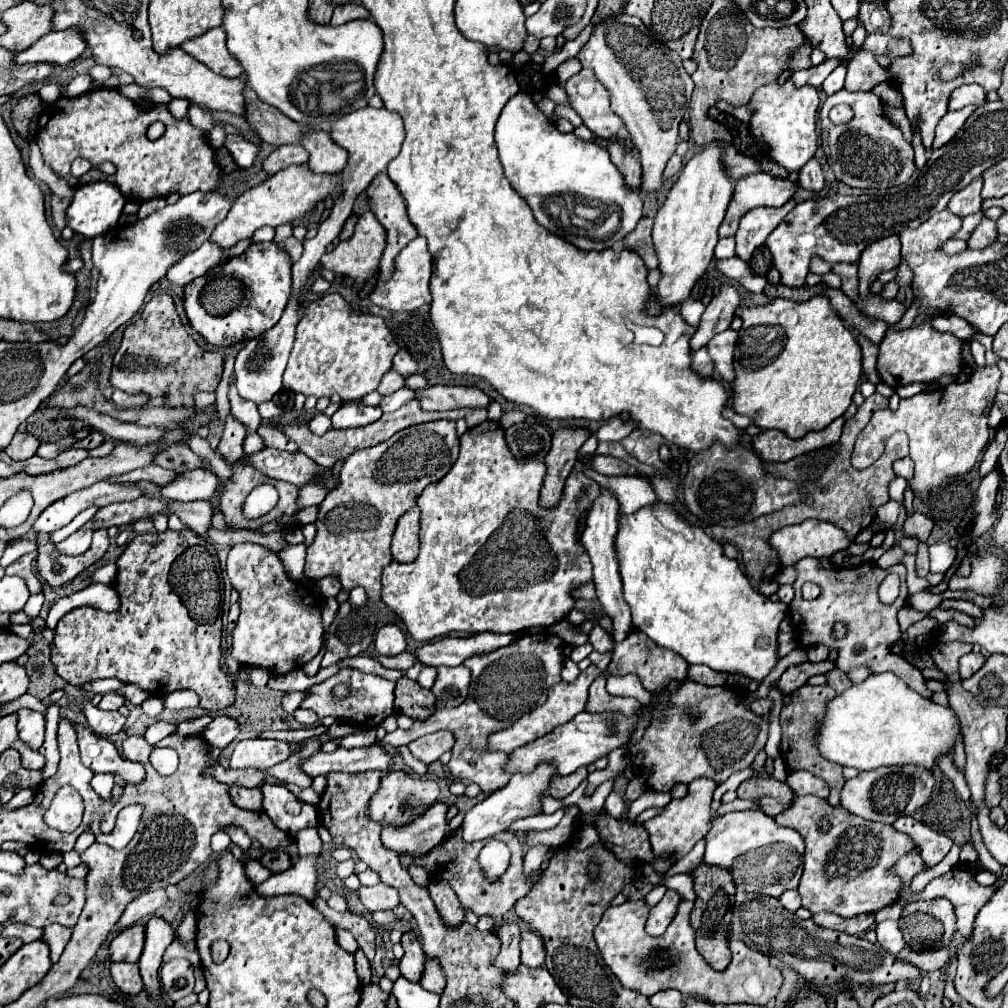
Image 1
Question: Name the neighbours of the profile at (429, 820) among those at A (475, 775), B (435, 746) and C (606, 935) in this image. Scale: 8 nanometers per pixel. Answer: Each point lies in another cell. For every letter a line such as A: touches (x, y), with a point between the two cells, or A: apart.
A: apart
B: apart
C: apart

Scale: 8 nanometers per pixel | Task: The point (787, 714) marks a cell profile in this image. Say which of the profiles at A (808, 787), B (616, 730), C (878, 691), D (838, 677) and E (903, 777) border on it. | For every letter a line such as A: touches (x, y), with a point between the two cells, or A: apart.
A: touches (816, 776)
B: apart
C: touches (815, 737)
D: touches (832, 687)
E: touches (840, 793)

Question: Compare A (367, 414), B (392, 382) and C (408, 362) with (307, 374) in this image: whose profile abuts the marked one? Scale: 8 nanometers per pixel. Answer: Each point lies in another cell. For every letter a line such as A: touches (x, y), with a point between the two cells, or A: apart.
A: touches (351, 400)
B: touches (382, 377)
C: touches (394, 357)

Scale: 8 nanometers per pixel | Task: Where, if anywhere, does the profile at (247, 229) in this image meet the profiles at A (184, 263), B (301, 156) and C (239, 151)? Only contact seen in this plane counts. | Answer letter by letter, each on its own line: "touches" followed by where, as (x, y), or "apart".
A: touches (216, 244)
B: touches (289, 166)
C: apart

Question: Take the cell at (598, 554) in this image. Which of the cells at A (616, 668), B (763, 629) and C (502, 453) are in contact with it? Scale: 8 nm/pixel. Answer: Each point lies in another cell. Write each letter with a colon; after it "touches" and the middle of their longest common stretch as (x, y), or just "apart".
A: touches (625, 638)
B: touches (620, 575)
C: touches (589, 557)

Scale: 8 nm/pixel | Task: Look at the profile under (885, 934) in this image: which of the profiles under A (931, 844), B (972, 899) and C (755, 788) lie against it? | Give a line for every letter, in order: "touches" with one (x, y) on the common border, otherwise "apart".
A: apart
B: apart
C: apart

